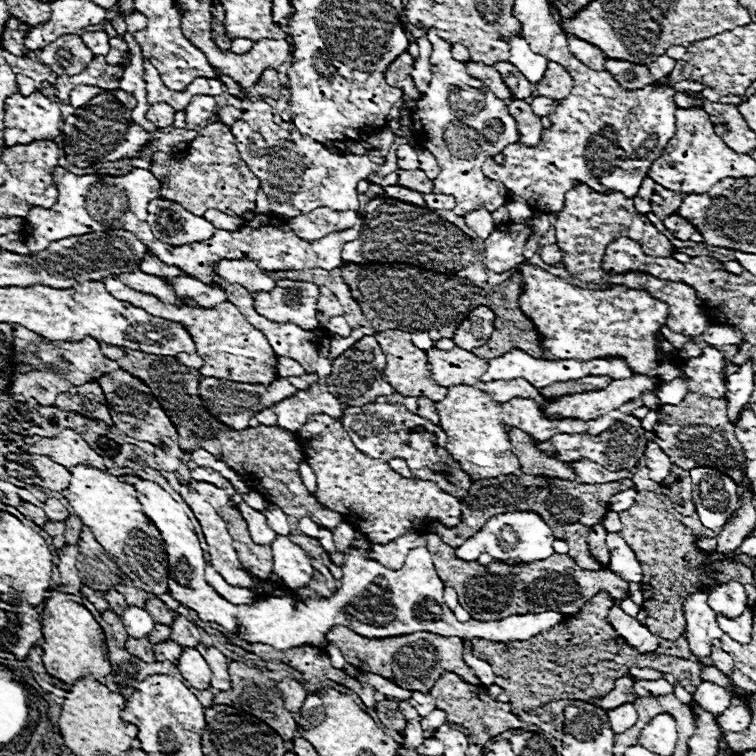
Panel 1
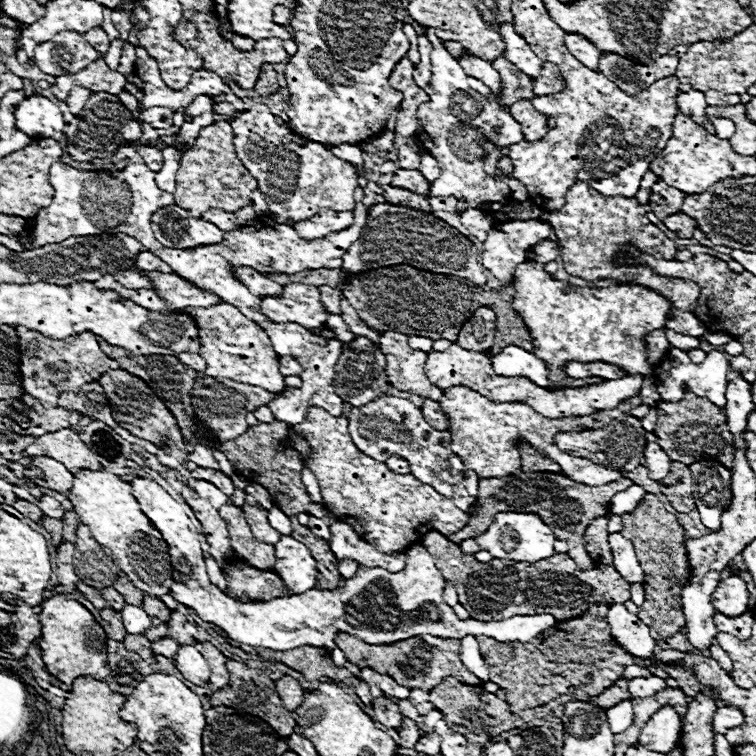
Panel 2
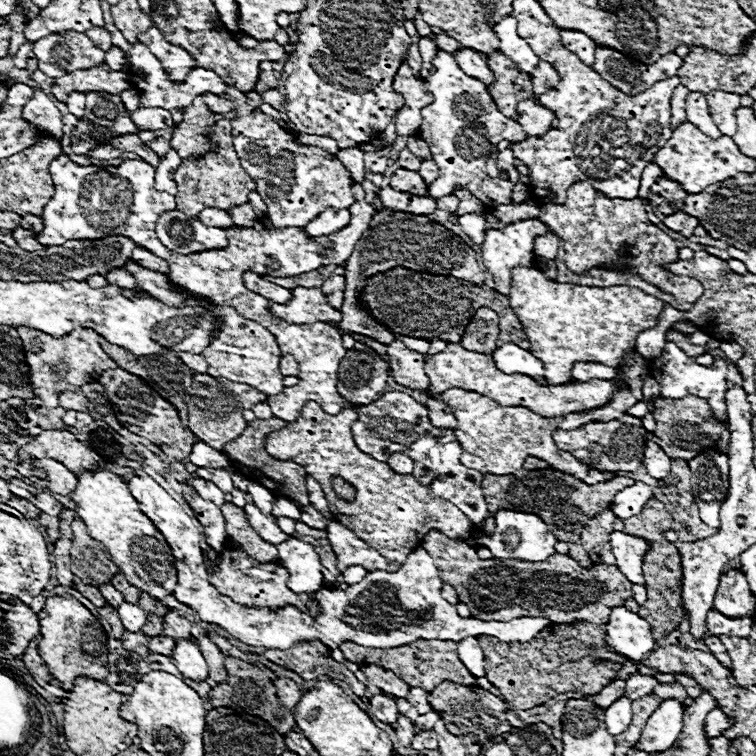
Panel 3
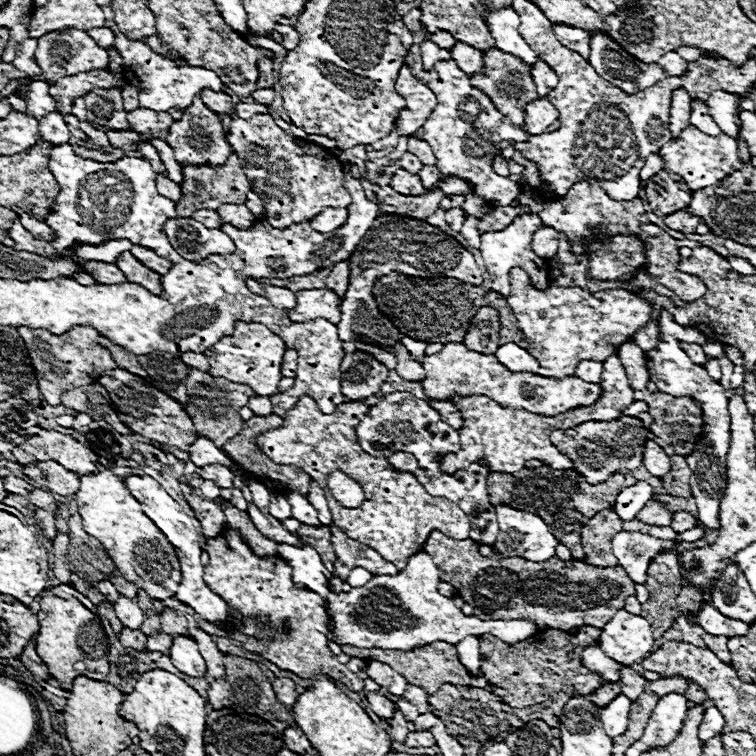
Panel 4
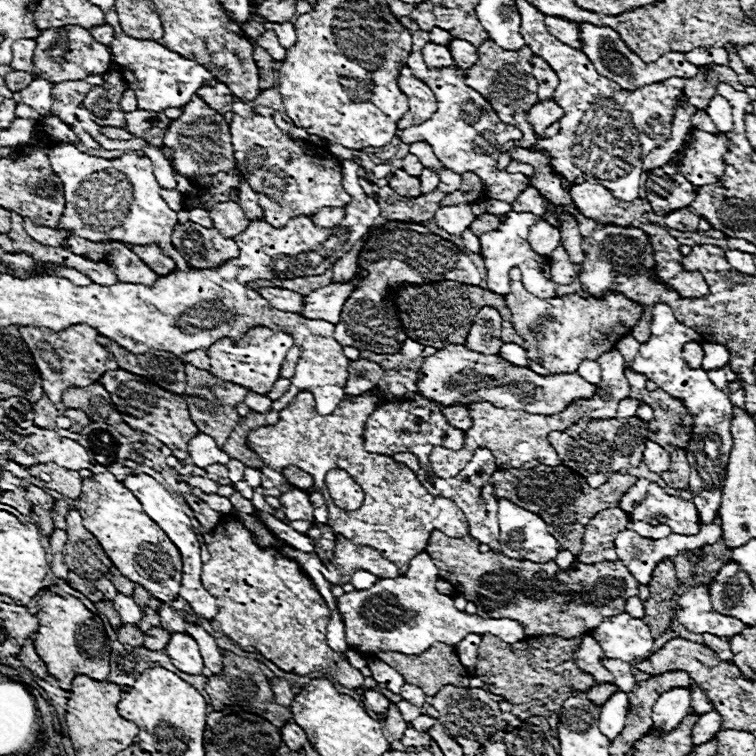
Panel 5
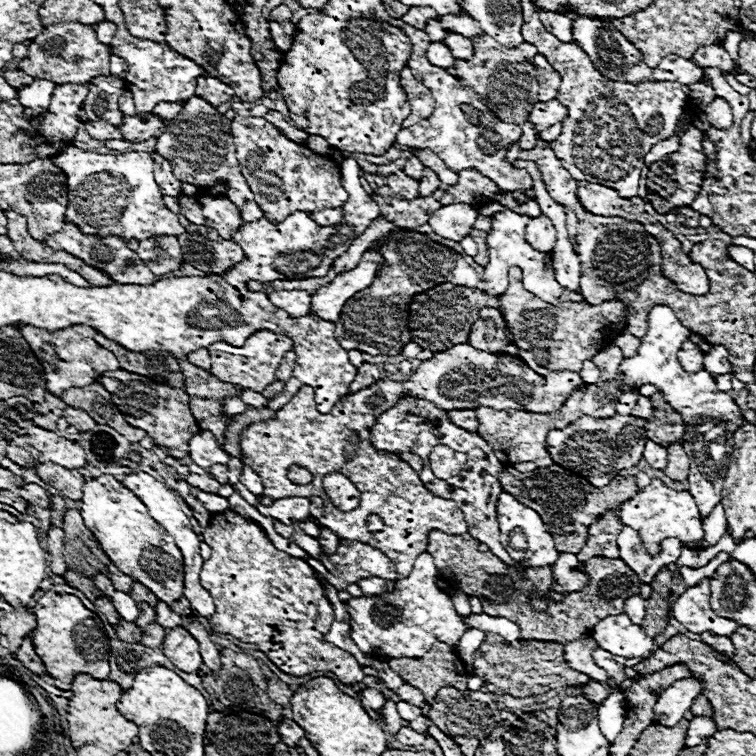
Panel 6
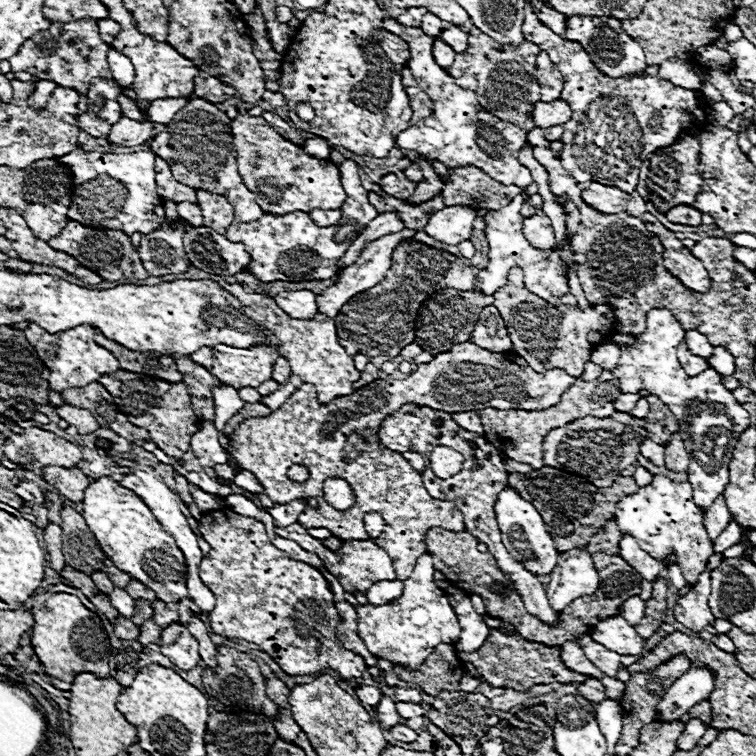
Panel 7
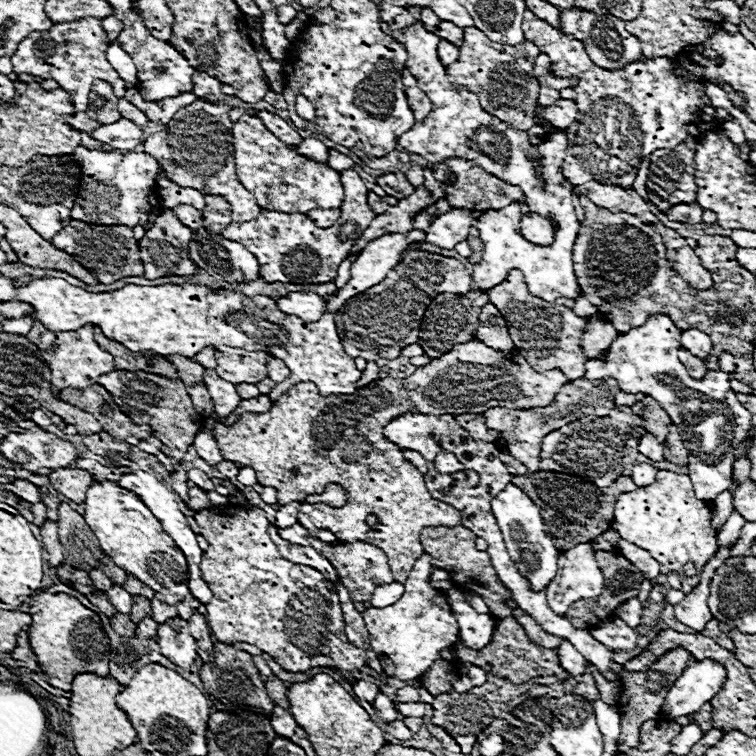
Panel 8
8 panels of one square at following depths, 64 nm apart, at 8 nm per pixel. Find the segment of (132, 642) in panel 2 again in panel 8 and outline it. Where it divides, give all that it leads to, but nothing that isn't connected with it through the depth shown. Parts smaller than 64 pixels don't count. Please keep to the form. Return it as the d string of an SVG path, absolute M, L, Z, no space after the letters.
M116 612L116 614L110 618L110 624L112 624L114 632L120 634L120 636L132 636L132 634L136 634L136 632L134 632L134 630L136 630L136 624L130 620L130 616L124 616L124 614L120 614L120 612Z

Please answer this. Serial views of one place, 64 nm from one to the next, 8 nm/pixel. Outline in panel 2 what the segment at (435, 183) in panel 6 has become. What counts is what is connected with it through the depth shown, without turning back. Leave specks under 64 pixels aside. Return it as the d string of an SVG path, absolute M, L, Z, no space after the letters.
M422 154L420 156L420 168L418 170L424 174L424 178L428 182L434 182L438 178L438 174L440 174L440 168L438 168L436 160L430 154Z

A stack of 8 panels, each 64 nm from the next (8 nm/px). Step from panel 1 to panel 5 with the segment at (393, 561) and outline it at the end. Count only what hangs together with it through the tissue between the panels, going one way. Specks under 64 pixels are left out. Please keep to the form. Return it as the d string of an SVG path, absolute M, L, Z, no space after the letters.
M336 536L336 552L330 564L342 576L340 582L350 582L356 570L366 570L378 578L396 578L398 568L370 546L354 544L344 536Z

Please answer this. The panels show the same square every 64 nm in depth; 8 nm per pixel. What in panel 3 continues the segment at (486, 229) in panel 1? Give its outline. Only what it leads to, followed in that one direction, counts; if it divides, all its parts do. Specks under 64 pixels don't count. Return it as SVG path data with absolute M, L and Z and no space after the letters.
M464 214L464 216L460 216L462 230L476 244L482 244L482 240L484 240L484 232L486 232L484 230L484 224L486 224L486 218L484 216L478 216L478 214Z

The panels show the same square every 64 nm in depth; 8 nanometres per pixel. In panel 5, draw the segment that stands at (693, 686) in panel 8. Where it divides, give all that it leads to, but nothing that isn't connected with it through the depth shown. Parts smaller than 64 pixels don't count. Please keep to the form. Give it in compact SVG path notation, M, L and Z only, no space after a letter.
M672 688L664 692L652 710L654 728L674 730L690 712L690 688Z

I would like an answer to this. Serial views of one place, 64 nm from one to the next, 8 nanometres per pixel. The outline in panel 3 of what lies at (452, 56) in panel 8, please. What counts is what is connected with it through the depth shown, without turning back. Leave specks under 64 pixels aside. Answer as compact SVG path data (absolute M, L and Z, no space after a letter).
M420 38L418 46L420 46L420 54L422 54L422 69L417 79L423 81L429 76L430 68L432 68L432 60L434 60L434 56L438 52L438 46L430 38Z

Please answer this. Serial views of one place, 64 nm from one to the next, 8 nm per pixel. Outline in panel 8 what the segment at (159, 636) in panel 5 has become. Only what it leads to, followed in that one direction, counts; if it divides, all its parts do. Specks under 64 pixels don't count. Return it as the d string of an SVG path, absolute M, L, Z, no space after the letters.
M146 616L136 624L136 636L138 638L156 638L156 628L158 628L158 622L154 622L150 616Z

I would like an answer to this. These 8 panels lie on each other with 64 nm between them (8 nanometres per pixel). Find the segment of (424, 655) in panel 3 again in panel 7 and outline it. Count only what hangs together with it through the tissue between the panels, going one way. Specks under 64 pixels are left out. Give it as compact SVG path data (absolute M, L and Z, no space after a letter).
M438 646L432 658L428 658L416 674L408 674L406 670L400 670L400 666L394 666L394 674L400 680L416 682L426 694L436 696L442 690L458 690L458 682L466 670L464 662L454 652L454 646Z

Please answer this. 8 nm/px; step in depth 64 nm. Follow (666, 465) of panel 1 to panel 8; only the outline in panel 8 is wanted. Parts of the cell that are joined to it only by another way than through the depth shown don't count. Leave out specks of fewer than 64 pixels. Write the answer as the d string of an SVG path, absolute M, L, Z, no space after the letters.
M644 434L644 436L640 438L640 452L642 452L646 458L654 460L654 462L658 462L658 460L664 458L662 448L664 448L664 446L662 446L652 434Z

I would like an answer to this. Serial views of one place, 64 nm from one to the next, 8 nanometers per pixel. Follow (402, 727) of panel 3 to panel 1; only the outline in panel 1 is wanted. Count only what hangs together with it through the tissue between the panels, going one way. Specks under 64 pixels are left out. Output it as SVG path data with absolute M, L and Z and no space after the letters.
M410 720L410 722L406 722L406 728L404 728L402 736L404 736L404 746L406 748L418 748L418 744L424 740L424 730L420 728L420 722Z

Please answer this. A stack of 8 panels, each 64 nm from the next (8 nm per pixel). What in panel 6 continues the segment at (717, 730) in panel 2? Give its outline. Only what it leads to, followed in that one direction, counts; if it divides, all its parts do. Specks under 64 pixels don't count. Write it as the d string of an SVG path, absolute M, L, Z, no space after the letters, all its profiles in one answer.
M696 716L696 718L690 720L690 726L688 726L688 730L686 730L684 744L686 744L688 748L698 746L698 744L702 744L702 738L712 736L714 732L716 732L714 718L700 718L700 716Z

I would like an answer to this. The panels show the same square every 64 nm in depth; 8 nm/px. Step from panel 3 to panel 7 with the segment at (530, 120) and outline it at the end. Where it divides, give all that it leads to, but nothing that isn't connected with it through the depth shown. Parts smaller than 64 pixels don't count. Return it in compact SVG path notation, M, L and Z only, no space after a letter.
M554 100L554 102L536 102L534 112L532 112L534 124L538 128L550 128L558 124L566 124L572 118L572 108L564 100Z

